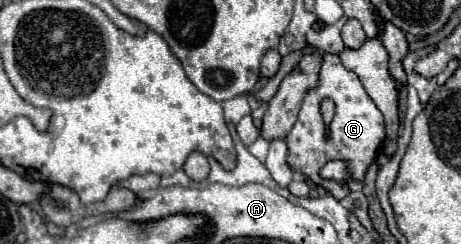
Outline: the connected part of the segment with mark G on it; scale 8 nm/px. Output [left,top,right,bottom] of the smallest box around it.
[288,53,386,199]

